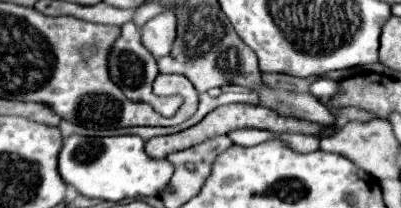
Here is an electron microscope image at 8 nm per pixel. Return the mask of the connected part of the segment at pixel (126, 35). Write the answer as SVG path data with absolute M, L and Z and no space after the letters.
M127 22L127 24L121 26L121 38L115 42L115 46L113 46L111 54L109 54L109 70L111 70L109 74L111 74L113 82L123 90L123 94L129 100L133 100L133 102L147 102L147 104L151 104L163 116L173 116L181 108L181 104L183 104L183 98L181 96L165 96L165 98L159 98L159 96L151 94L151 84L157 78L159 68L157 68L157 62L151 56L151 52L147 52L147 48L143 48L141 30L133 22Z

